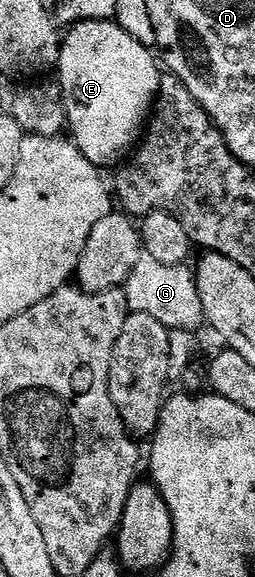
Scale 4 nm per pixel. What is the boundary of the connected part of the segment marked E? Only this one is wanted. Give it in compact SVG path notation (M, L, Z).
M112 19L79 21L66 32L60 41L61 54L55 72L61 75L59 83L65 103L68 135L83 158L99 170L105 170L108 164L120 165L134 151L153 111L153 101L157 98L157 87L162 77L162 73L157 72L158 57L156 60L150 49L135 42L135 38L131 38L131 34Z

